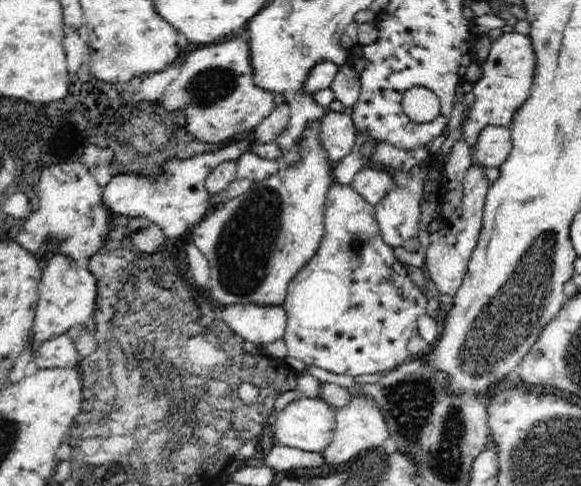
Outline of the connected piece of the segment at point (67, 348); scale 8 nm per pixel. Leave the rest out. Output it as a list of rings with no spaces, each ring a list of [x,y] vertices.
[[[67,333],[41,340],[33,356],[33,361],[38,369],[47,369],[55,366],[74,367],[82,359],[78,351],[76,351],[74,341],[68,337]]]

